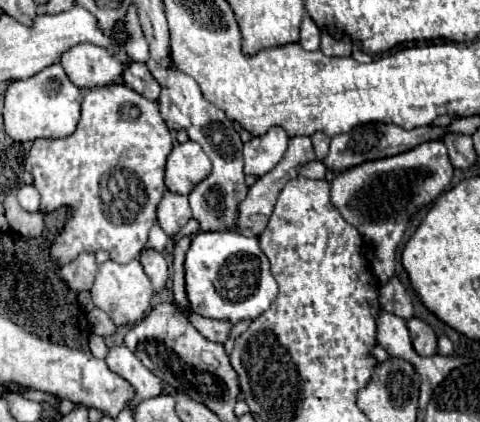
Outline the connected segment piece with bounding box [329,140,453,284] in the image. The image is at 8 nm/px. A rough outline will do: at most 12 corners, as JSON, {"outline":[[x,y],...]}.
{"outline":[[439,140],[335,174],[331,204],[381,284],[453,178]]}

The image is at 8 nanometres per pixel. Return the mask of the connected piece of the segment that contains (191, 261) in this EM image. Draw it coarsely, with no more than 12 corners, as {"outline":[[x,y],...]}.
{"outline":[[197,232],[185,258],[191,310],[237,324],[277,282],[257,238]]}

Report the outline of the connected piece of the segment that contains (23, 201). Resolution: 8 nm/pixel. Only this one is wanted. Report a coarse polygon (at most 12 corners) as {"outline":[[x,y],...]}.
{"outline":[[21,186],[17,196],[27,212],[39,210],[39,192]]}

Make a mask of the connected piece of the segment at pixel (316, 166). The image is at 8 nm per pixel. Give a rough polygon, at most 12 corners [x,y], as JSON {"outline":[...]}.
{"outline":[[319,160],[301,166],[305,178],[327,178],[327,168]]}

